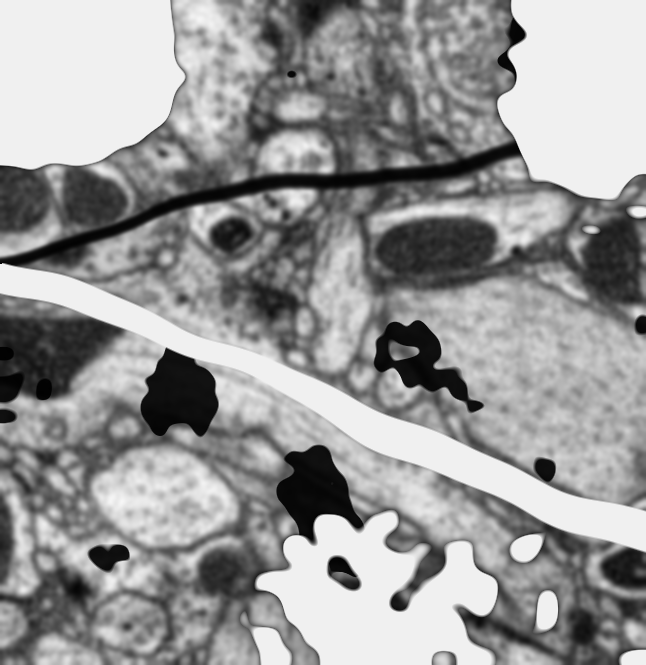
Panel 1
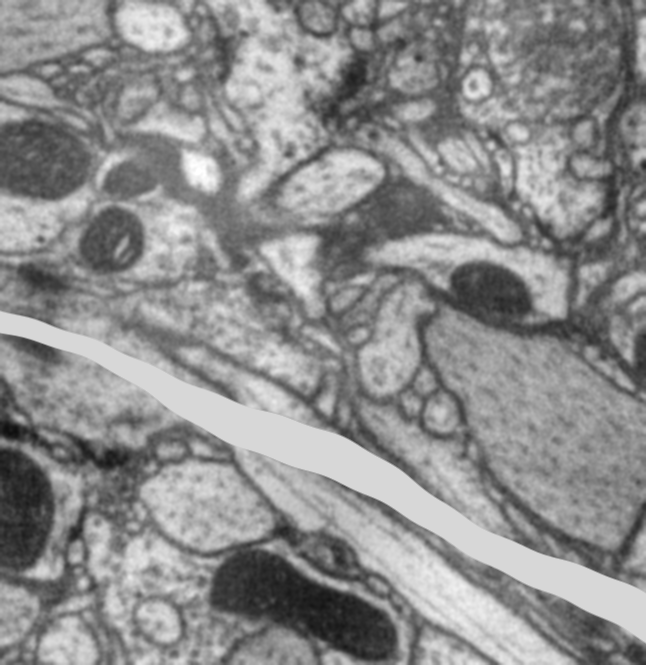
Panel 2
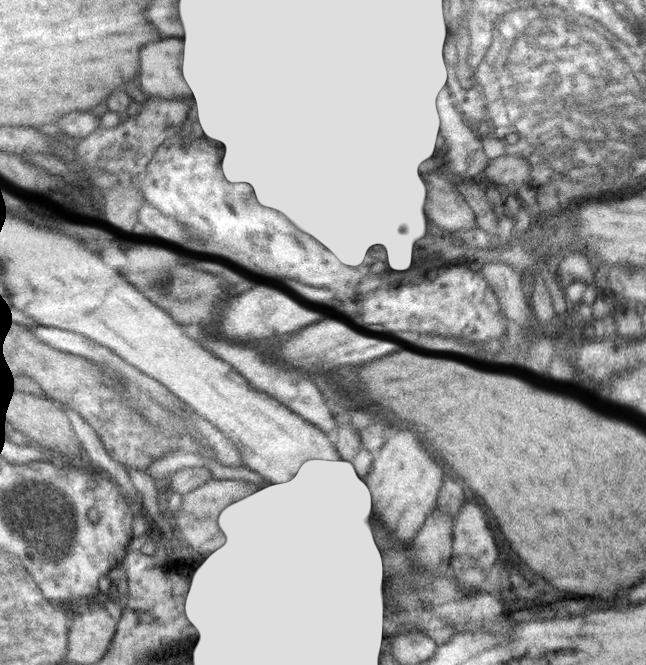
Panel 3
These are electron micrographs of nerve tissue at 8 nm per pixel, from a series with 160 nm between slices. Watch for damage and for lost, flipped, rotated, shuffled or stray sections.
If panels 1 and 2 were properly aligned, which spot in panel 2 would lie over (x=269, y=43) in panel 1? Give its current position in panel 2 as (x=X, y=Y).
(x=348, y=62)

